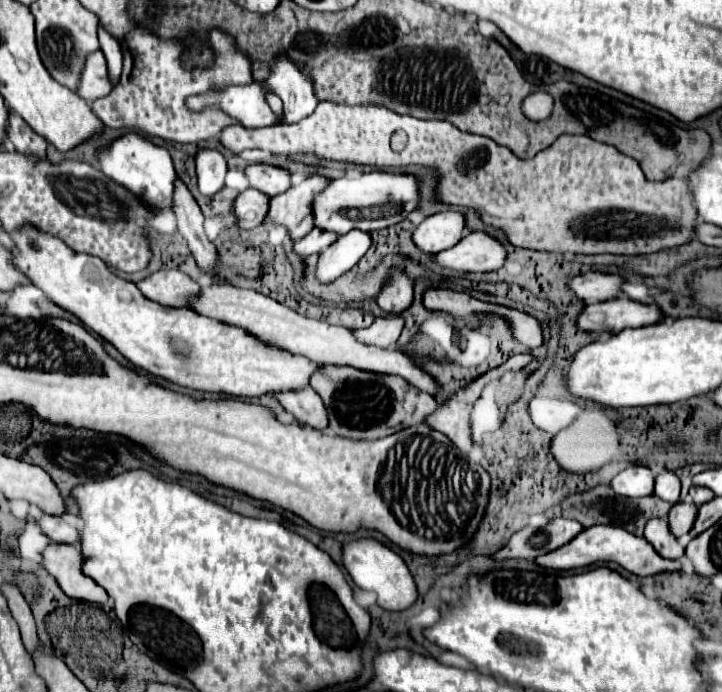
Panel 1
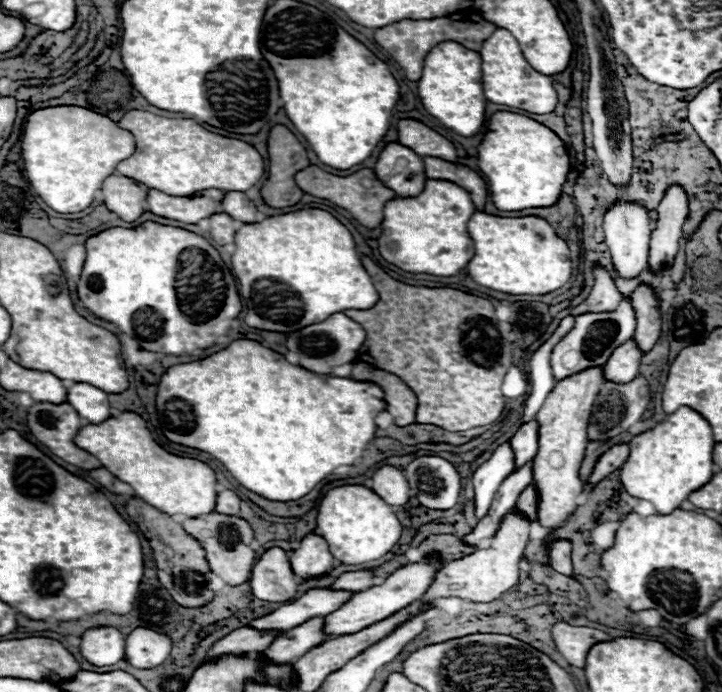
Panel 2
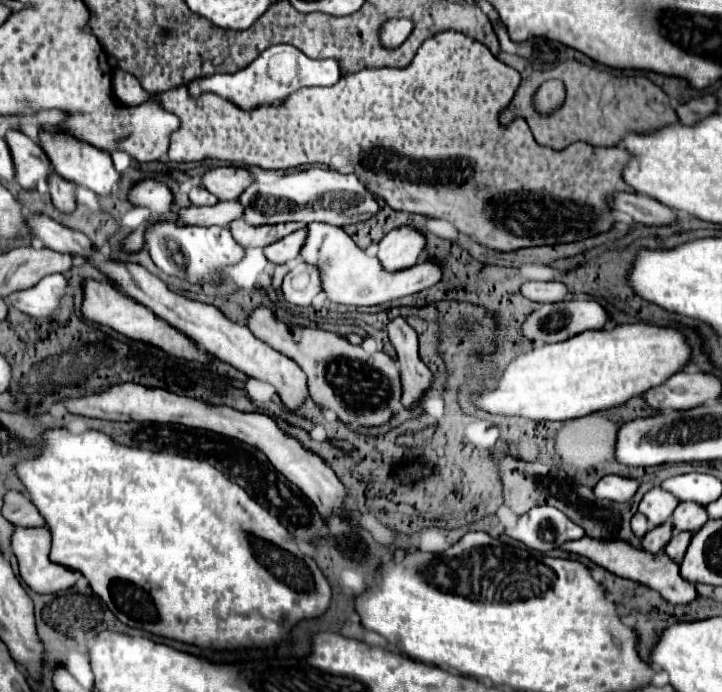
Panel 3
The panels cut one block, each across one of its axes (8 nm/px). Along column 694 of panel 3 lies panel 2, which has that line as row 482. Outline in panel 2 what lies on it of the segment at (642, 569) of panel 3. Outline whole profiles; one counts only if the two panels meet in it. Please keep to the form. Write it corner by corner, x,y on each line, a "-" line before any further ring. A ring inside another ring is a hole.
616,444
616,446
612,446
610,450
606,450
606,452
598,458
598,462
596,462
596,466
594,466
594,472
592,472
592,476
590,476
588,484
586,484
586,490
592,490
602,478
606,478
606,476
612,474
614,470
618,470
618,468
626,462
628,456
630,456
630,446
628,446
628,444

